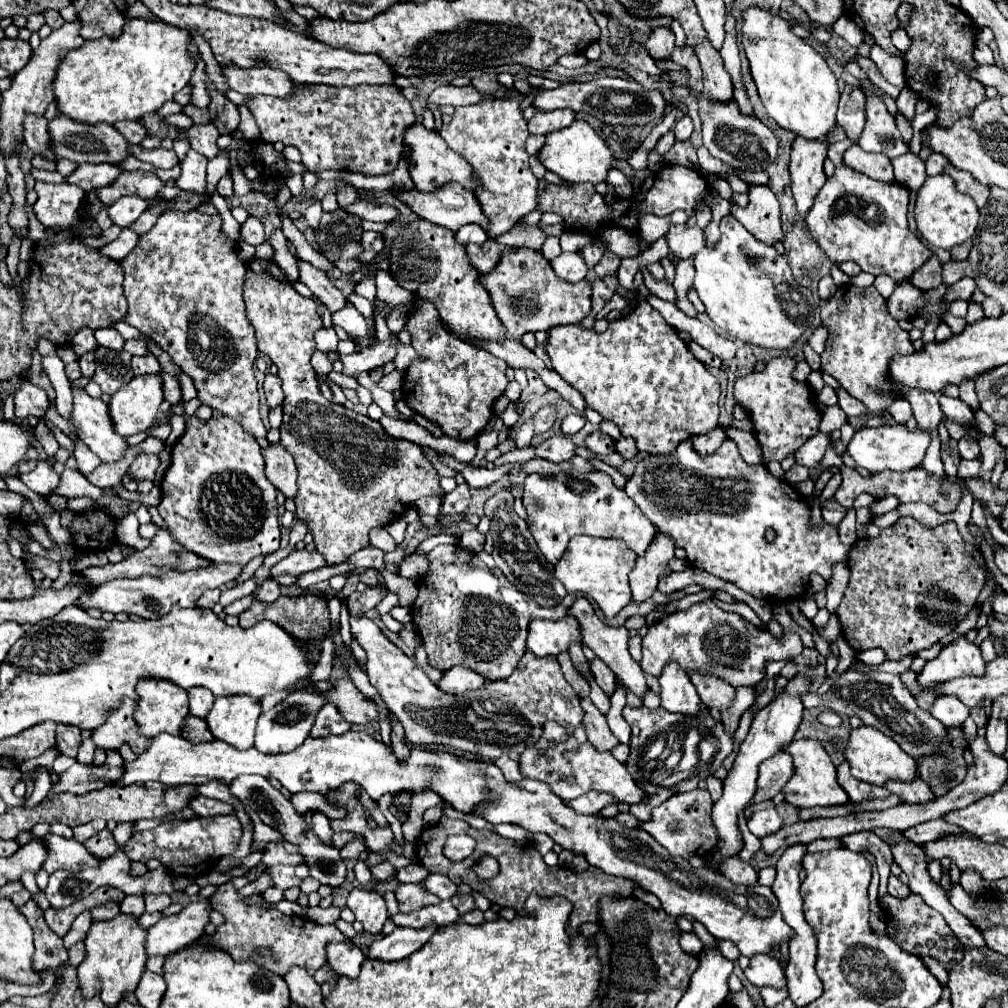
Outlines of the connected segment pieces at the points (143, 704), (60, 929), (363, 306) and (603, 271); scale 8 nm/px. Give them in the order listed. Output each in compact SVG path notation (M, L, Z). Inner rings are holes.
M142 678L136 684L136 692L140 698L134 718L142 734L154 736L154 730L164 730L172 736L180 736L184 718L188 716L186 690L170 680Z
M80 900L80 902L72 904L72 906L66 906L66 908L48 908L48 910L44 912L46 924L48 924L58 936L66 936L66 932L70 930L70 924L74 922L74 918L76 918L80 912L88 910L88 908L90 908L90 904L88 904L86 900Z
M352 294L348 300L350 300L350 304L352 304L352 306L354 306L362 316L364 316L368 328L374 330L374 322L372 322L372 304L370 304L366 298L358 296L358 294Z
M606 250L603 257L594 267L596 276L603 278L607 275L616 274L621 263L621 258Z

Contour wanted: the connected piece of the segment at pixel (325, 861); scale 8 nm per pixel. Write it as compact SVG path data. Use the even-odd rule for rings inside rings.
M240 776L236 778L232 784L230 784L230 790L232 794L246 806L250 808L252 812L258 814L258 818L270 826L270 828L276 828L280 834L282 834L282 840L284 842L290 842L298 848L300 856L304 858L304 864L308 866L308 876L318 880L320 884L326 884L326 886L332 886L332 888L340 888L344 882L346 882L346 864L342 862L342 856L340 852L330 846L330 844L324 844L322 840L318 840L318 836L312 832L312 826L308 826L304 822L304 818L294 810L292 802L288 798L284 798L280 794L280 790L272 788L268 780L264 780L262 776Z

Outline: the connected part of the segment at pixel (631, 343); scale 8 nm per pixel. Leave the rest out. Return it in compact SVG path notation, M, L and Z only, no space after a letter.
M642 300L628 316L612 320L604 332L594 332L594 328L580 328L580 324L572 324L550 328L546 334L546 352L552 362L552 370L584 396L588 408L614 422L622 436L634 438L638 452L668 454L674 452L676 444L682 440L708 434L718 426L718 380L692 356L676 330L670 328L660 312L648 302Z

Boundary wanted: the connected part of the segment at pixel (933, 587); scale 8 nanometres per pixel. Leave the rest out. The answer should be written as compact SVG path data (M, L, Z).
M902 518L894 528L884 530L880 540L882 544L874 546L868 540L860 540L848 558L850 564L850 586L842 598L836 616L840 624L844 624L844 638L856 650L882 648L886 652L886 660L902 660L908 654L930 648L964 620L964 616L974 606L980 590L986 582L986 562L980 548L968 544L960 532L956 522L946 522L936 528L926 528L914 518Z

